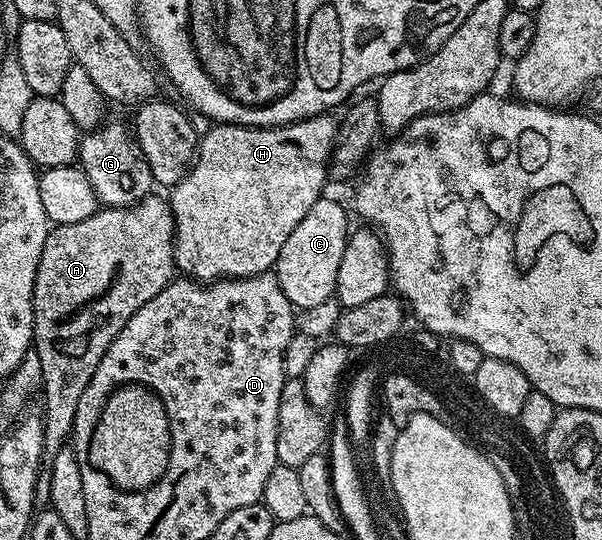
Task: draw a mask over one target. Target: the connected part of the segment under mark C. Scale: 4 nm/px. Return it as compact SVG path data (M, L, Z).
M323 198L304 214L296 230L288 234L288 242L280 249L280 258L273 266L272 275L280 282L284 298L296 310L320 306L320 302L334 296L336 274L340 274L340 258L344 258L346 237L352 231L352 223L346 212L334 200Z

